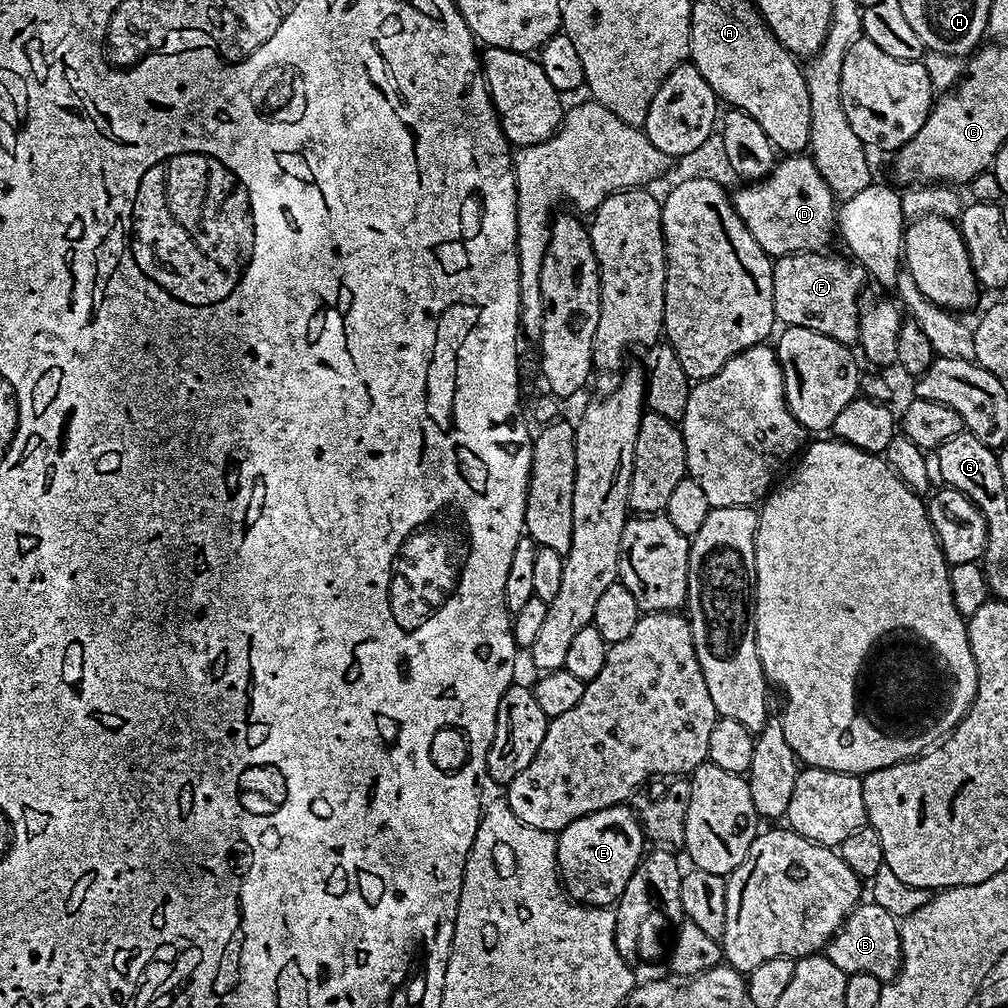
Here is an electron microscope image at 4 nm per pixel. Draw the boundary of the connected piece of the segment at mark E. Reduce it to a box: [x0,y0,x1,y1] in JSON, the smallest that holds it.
[556,803,646,906]

